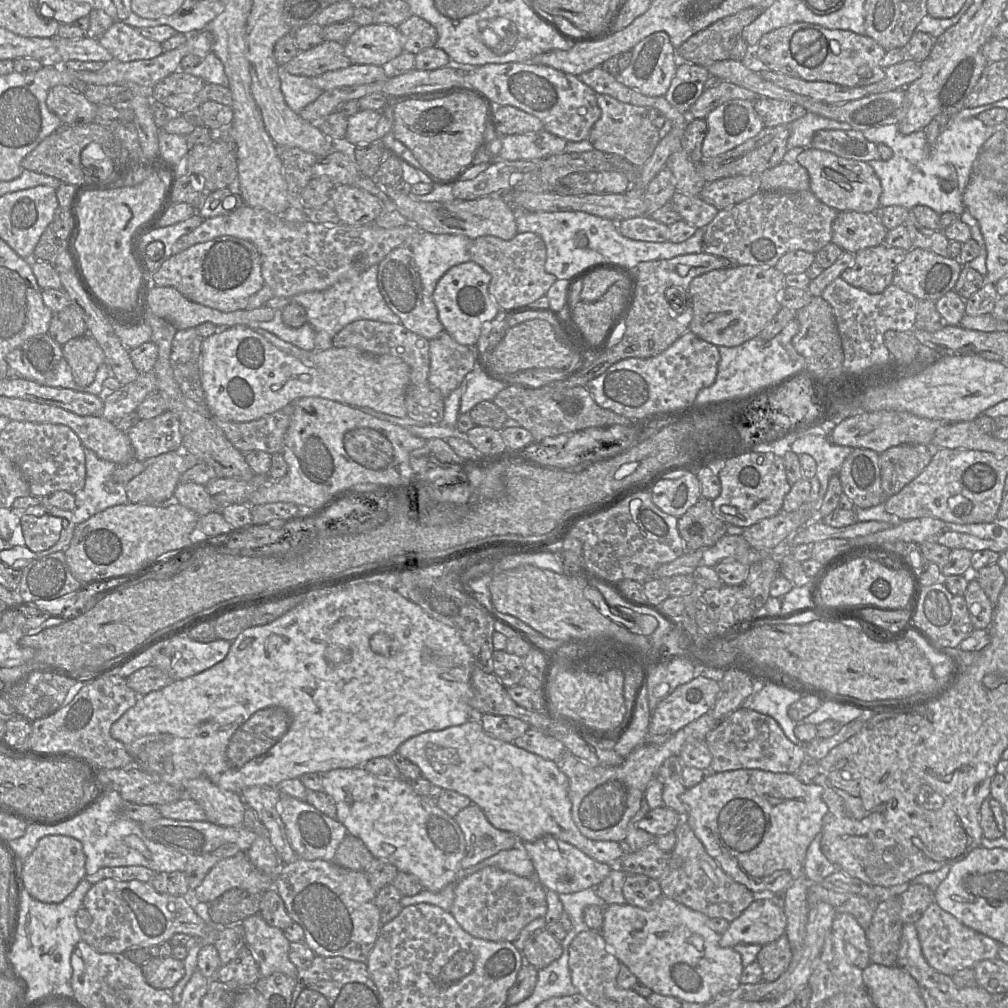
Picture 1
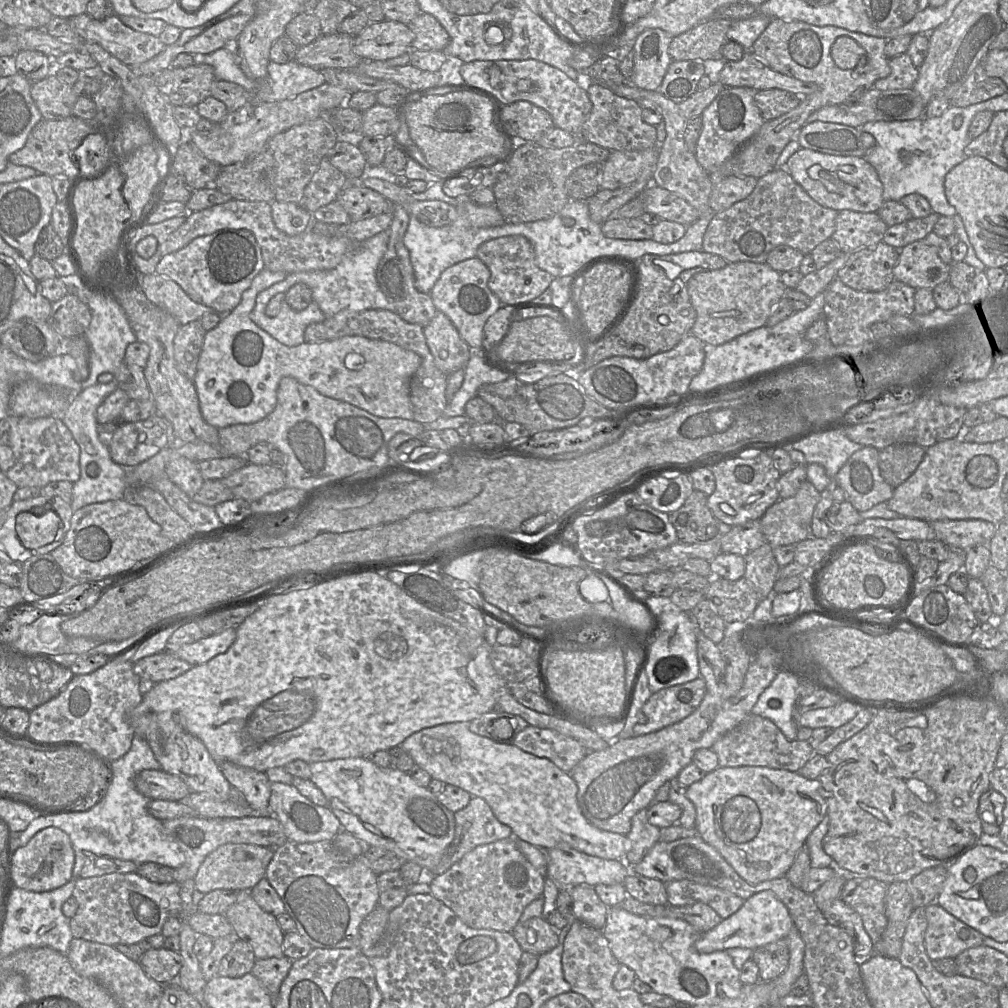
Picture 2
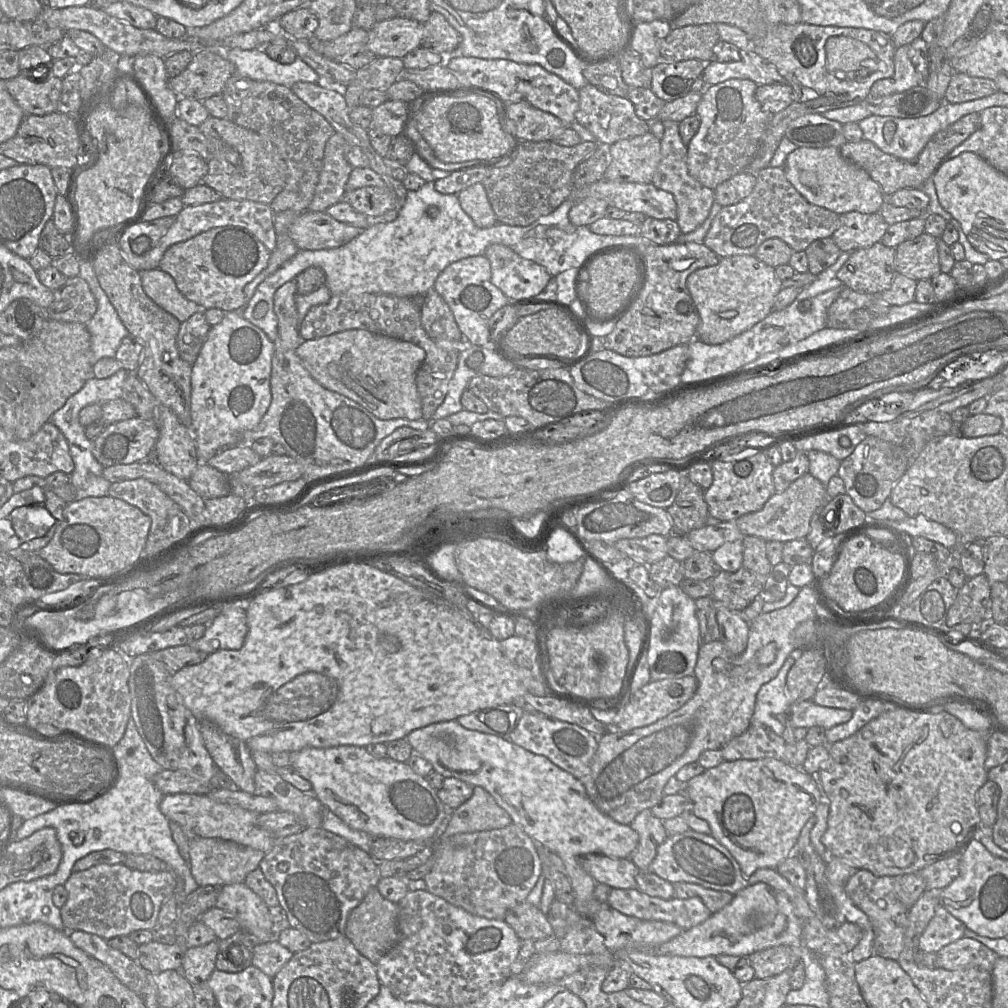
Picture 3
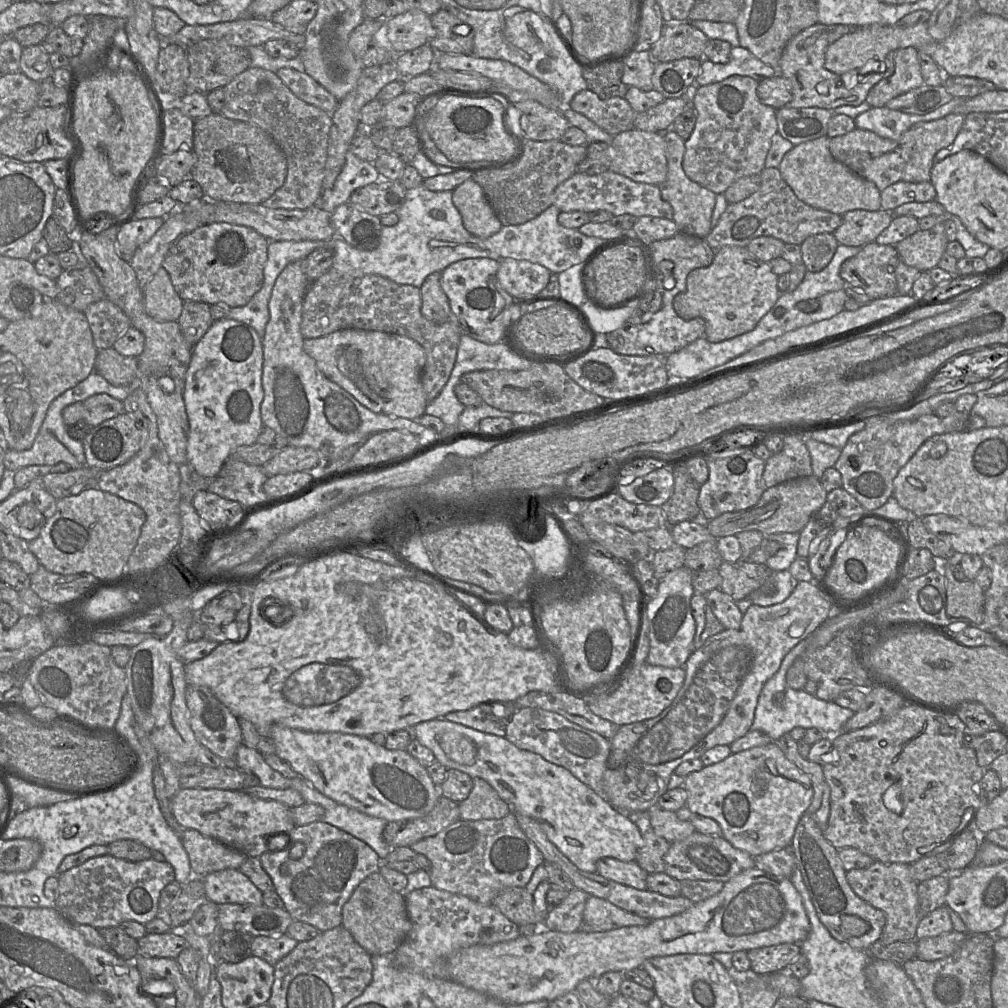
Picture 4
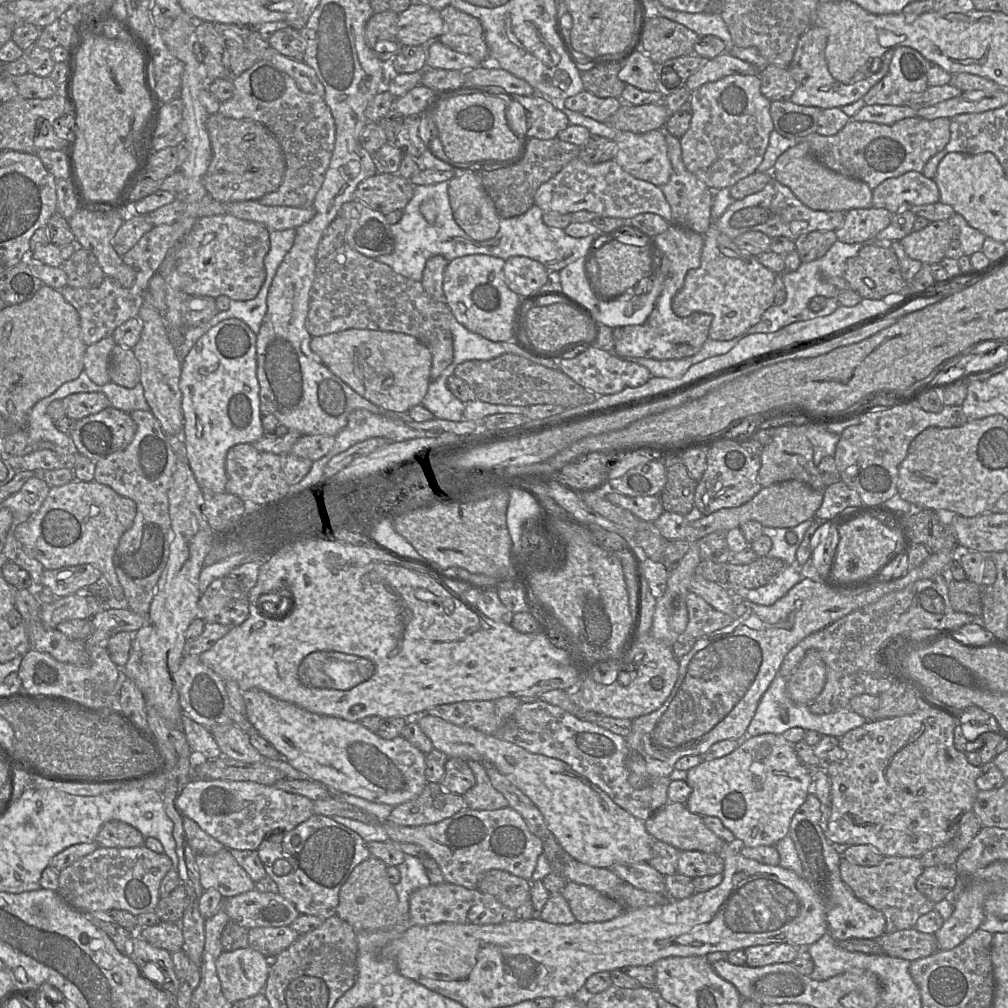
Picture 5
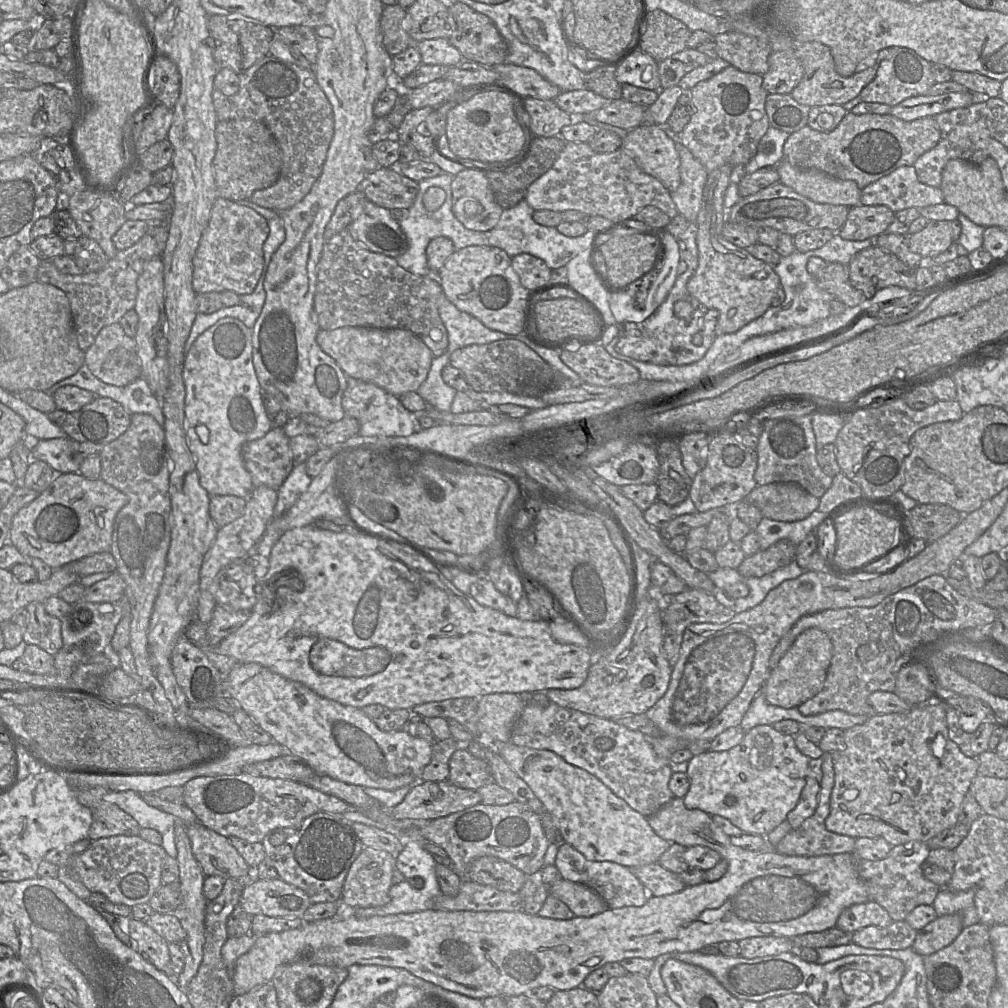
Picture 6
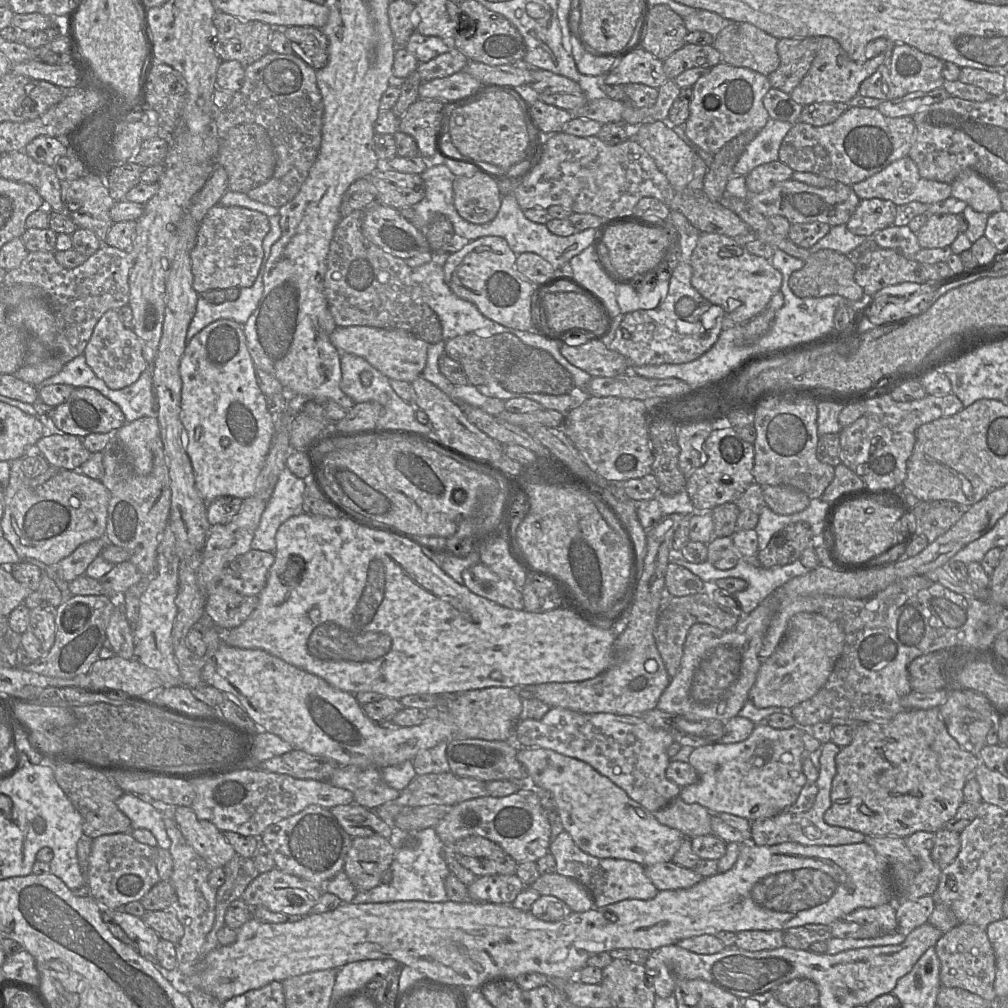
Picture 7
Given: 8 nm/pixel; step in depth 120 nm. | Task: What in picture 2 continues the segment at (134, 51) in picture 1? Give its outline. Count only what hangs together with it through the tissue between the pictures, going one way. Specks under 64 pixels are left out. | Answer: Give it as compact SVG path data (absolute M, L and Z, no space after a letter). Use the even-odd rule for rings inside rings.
M87 13L70 18L71 27L83 41L98 43L115 58L130 67L136 67L161 53L166 45L159 37L136 31L126 26L117 15L104 20L96 20Z

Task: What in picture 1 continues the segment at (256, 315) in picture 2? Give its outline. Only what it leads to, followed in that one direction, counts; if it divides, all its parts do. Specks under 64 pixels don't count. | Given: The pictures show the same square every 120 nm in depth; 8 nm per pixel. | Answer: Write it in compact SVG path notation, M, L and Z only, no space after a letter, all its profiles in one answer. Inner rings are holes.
M282 309L274 310L272 320L258 322L255 328L264 329L300 349L307 351L315 349L315 333L312 326L306 322L298 328L288 327L282 321Z

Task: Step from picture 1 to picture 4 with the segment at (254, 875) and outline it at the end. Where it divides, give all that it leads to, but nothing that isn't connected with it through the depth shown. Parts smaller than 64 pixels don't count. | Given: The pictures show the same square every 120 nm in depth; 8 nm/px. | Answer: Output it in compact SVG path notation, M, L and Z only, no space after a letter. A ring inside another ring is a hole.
M193 829L182 830L181 841L188 854L194 877L197 878L216 871L239 869L248 857L245 853Z

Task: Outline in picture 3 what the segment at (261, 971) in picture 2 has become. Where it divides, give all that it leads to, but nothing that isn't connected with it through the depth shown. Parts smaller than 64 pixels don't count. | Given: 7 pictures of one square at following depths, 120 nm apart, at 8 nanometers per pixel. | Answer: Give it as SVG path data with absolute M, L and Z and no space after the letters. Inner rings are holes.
M275 938L255 945L252 964L273 978L293 954Z

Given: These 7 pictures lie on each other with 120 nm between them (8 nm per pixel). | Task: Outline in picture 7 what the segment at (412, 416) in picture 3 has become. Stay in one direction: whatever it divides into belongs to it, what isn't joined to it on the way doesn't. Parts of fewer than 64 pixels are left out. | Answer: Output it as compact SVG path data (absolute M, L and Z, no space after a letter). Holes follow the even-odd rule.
M337 326L330 335L330 341L340 356L342 353L360 356L389 379L409 383L421 376L426 365L429 346L421 338L404 330L369 326Z

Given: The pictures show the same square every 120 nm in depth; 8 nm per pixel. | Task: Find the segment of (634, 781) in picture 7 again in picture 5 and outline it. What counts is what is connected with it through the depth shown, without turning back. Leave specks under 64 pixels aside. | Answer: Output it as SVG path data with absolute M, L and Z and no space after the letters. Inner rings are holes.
M538 700L521 703L501 726L499 737L531 753L542 754L567 763L575 772L586 777L603 790L618 806L645 821L668 800L669 777L655 779L642 789L632 787L628 781L628 747L626 738L594 723L580 720L562 708Z

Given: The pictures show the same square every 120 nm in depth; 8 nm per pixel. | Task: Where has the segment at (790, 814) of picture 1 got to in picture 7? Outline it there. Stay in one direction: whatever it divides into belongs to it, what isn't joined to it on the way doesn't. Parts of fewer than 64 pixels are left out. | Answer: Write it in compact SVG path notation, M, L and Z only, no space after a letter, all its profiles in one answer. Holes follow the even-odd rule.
M763 722L756 724L750 736L741 742L717 742L693 748L688 763L698 773L698 781L682 787L680 799L687 804L700 804L712 814L729 813L751 822L779 814L797 800L806 782L802 769L802 760L807 754L802 741L805 730L808 729L798 725L788 729L775 729Z

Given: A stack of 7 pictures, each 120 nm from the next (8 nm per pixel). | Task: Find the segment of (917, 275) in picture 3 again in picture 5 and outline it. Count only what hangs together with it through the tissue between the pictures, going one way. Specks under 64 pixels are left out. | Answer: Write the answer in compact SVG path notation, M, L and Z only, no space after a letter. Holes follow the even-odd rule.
M947 220L930 222L919 231L912 231L900 240L906 254L924 265L939 264L946 255L951 239Z

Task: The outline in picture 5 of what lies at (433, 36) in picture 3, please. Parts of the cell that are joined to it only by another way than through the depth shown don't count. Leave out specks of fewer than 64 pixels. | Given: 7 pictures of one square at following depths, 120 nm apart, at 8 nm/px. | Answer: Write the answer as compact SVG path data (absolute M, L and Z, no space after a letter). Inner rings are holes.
M448 5L440 10L445 22L445 32L439 41L454 51L467 54L478 62L488 62L489 48L480 21Z

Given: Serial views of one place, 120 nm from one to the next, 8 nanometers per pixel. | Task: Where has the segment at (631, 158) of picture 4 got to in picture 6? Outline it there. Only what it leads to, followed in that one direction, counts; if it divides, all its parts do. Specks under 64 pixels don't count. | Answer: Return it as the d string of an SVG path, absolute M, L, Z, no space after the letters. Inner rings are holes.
M642 124L628 130L622 138L621 148L646 174L659 180L669 192L674 192L680 184L680 160L675 142L667 135L665 126Z

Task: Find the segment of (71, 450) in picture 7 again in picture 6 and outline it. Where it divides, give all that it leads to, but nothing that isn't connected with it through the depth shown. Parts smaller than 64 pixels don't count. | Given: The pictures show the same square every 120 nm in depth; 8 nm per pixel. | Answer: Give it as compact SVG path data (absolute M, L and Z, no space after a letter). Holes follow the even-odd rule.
M68 437L40 440L31 450L30 459L46 462L56 473L78 473L80 463L73 458L73 441Z

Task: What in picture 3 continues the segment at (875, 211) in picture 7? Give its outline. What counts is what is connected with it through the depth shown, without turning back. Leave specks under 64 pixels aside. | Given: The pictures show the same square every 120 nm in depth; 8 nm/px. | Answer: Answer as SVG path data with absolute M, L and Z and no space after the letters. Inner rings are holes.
M851 211L839 215L839 227L833 233L832 238L842 252L854 252L880 242L889 226L879 212L864 214Z

